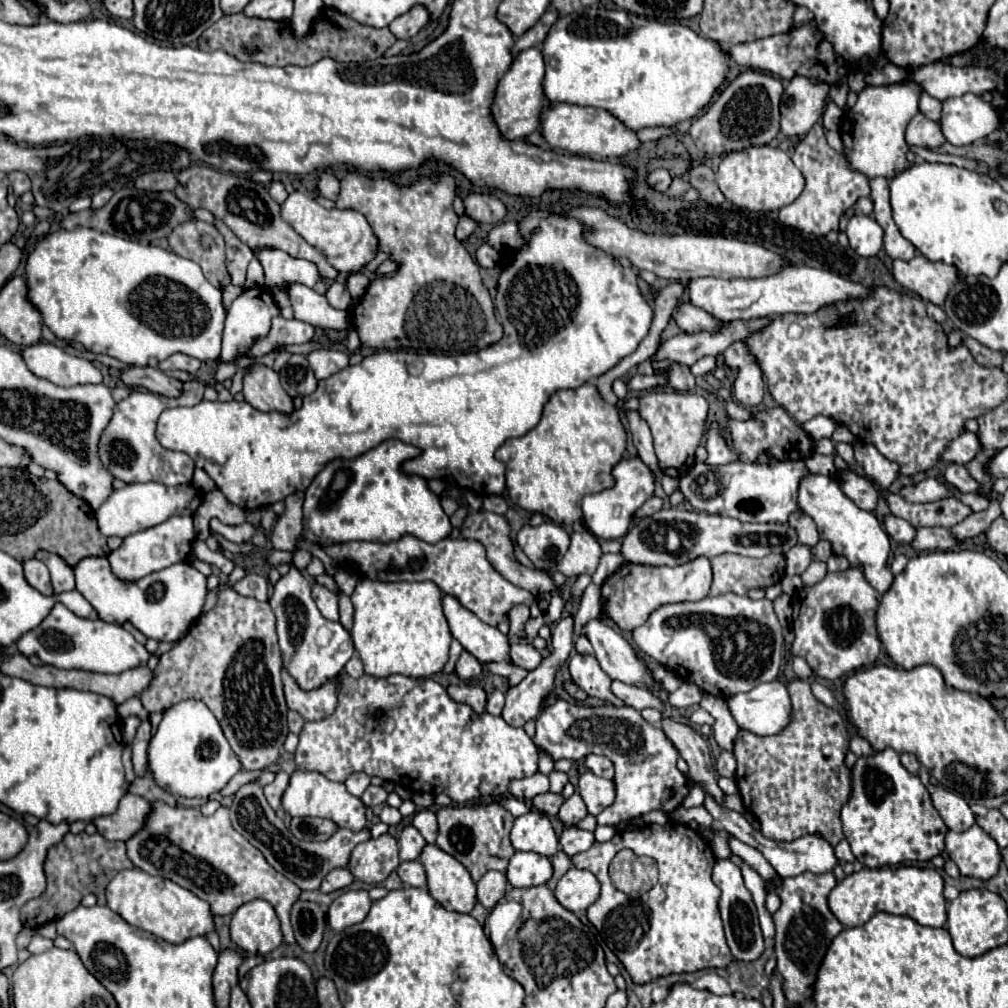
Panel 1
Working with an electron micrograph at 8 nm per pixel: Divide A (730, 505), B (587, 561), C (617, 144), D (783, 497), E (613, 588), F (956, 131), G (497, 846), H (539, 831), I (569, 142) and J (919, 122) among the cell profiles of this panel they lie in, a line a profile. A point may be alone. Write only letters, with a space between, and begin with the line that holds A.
A D
B
C I
E
F
G
H
J

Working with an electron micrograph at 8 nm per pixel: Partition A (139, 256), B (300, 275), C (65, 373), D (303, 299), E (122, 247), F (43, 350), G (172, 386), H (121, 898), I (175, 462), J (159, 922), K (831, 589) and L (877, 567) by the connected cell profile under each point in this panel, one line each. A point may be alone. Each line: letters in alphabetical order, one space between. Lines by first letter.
A E
B
C F
D
G
H J
I
K
L

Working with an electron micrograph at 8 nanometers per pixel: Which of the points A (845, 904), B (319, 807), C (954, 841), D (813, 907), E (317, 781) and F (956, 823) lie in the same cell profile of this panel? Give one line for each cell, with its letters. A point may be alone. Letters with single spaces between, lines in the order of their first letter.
A
B E
C
D
F

